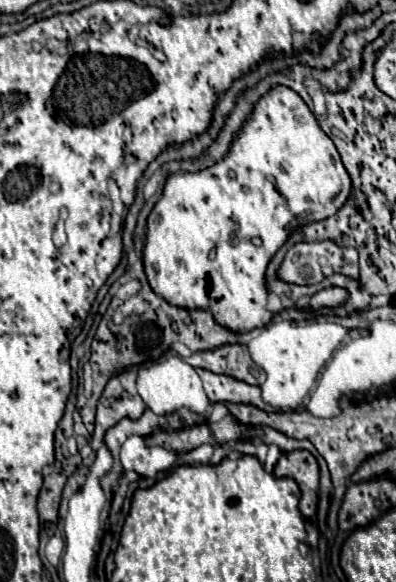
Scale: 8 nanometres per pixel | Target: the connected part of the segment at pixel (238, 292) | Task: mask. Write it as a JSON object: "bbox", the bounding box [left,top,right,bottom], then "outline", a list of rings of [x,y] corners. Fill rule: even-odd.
{"bbox":[143,86,351,334],"outline":[[[277,86],[273,88],[269,94],[265,94],[253,108],[251,118],[247,120],[247,124],[243,126],[243,130],[237,134],[237,138],[233,140],[233,146],[229,148],[227,158],[223,158],[221,162],[217,162],[215,166],[197,172],[197,174],[187,174],[187,172],[177,172],[171,174],[167,178],[167,184],[163,188],[163,196],[161,200],[155,204],[151,216],[147,218],[147,240],[145,240],[145,250],[143,250],[143,264],[145,264],[145,274],[147,280],[151,284],[151,288],[155,290],[155,294],[161,294],[169,304],[185,308],[185,310],[209,310],[213,314],[213,318],[227,330],[235,332],[235,334],[245,334],[253,328],[263,328],[265,324],[269,324],[269,320],[273,318],[273,312],[267,310],[267,280],[265,280],[265,270],[267,264],[271,262],[271,258],[275,256],[275,252],[287,242],[289,234],[305,224],[311,222],[319,222],[325,220],[329,216],[333,216],[349,198],[351,194],[351,178],[339,158],[339,152],[335,148],[335,144],[331,142],[331,138],[321,130],[317,118],[311,114],[311,110],[307,108],[307,104],[301,100],[301,96],[297,92],[293,92],[291,88],[285,86]],[[255,238],[259,238],[259,246],[255,246]]]}

